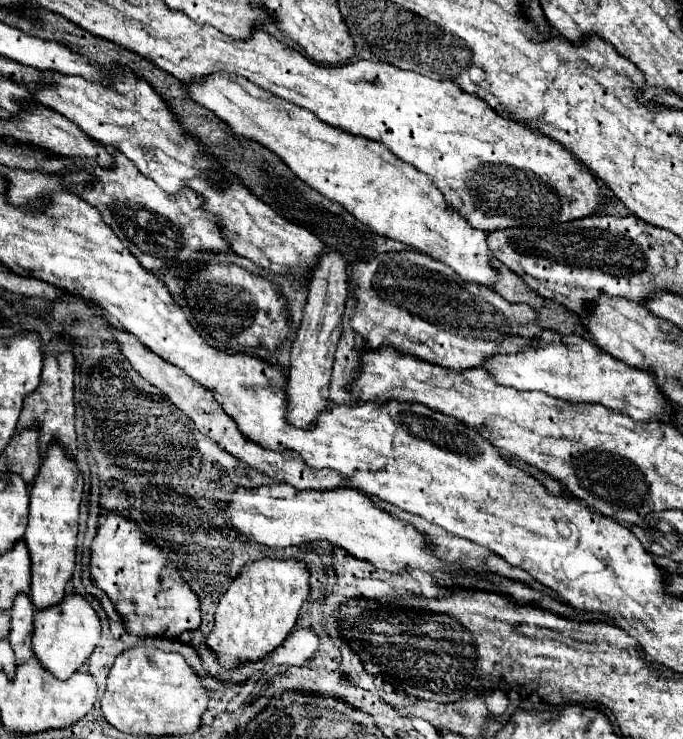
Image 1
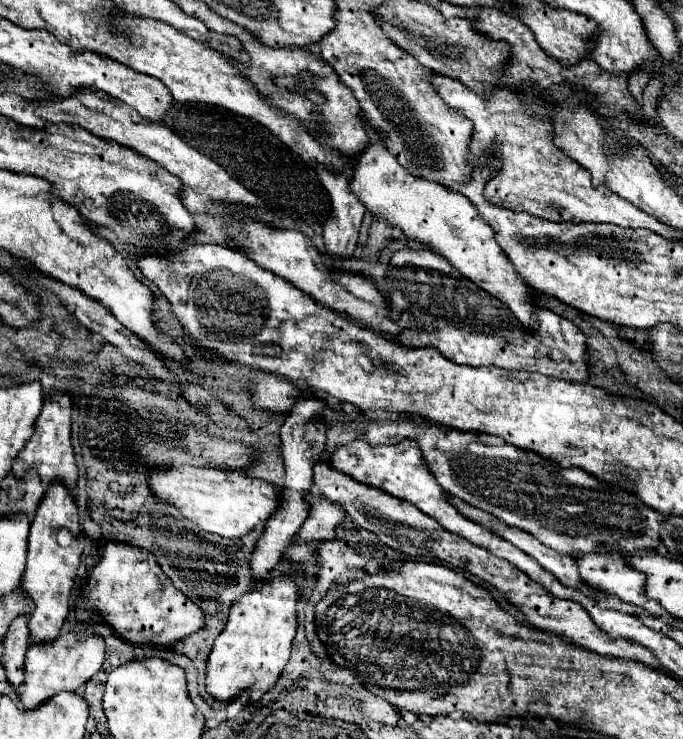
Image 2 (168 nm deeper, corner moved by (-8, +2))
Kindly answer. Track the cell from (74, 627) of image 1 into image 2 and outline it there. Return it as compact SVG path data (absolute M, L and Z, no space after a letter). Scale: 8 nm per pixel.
M75 631L59 635L55 641L31 643L25 657L25 681L19 685L19 697L25 709L35 709L41 701L47 701L59 691L77 691L85 685L103 665L105 641L101 635L87 635L79 639Z

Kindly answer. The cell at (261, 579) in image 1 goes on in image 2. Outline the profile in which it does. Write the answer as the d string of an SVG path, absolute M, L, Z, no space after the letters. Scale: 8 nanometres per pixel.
M281 575L261 583L233 603L223 633L215 639L213 651L207 659L207 691L219 699L229 701L249 691L249 701L257 703L269 691L285 669L291 655L291 641L297 633L297 583L291 575Z

